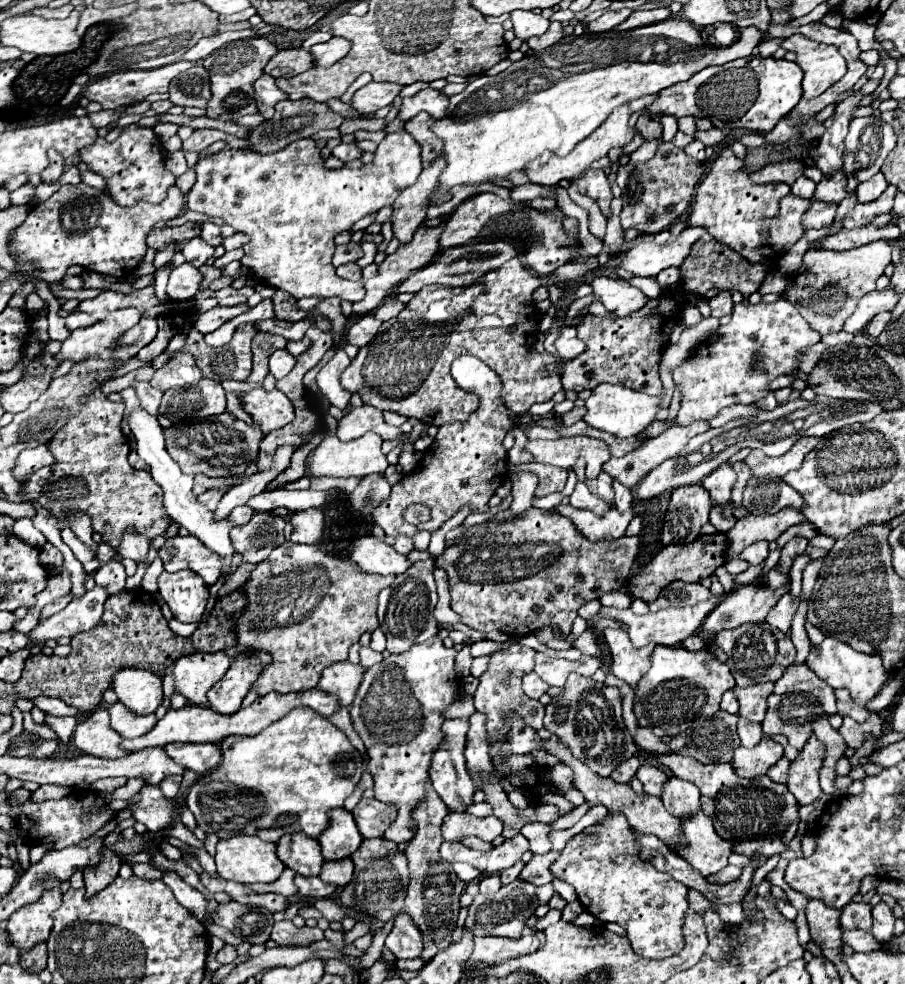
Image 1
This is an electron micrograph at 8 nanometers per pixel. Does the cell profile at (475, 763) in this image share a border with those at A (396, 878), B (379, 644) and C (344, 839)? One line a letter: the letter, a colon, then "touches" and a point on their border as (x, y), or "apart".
A: apart
B: apart
C: apart

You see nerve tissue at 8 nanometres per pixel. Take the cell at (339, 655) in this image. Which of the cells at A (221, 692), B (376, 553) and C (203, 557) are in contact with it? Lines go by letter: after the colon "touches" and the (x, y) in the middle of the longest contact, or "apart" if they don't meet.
A: touches (251, 654)
B: touches (367, 571)
C: apart

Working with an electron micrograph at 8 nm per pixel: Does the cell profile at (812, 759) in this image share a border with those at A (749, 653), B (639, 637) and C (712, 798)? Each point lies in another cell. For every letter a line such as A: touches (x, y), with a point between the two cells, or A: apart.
A: apart
B: apart
C: touches (792, 794)

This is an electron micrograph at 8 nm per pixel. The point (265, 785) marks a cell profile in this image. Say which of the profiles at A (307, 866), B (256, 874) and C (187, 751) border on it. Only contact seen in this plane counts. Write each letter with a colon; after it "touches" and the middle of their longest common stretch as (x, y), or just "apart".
A: touches (297, 833)
B: touches (250, 835)
C: touches (218, 764)

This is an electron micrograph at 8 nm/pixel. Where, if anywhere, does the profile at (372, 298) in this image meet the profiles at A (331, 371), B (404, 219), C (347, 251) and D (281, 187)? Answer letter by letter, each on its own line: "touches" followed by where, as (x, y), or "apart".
A: apart
B: touches (412, 236)
C: apart
D: touches (364, 293)

